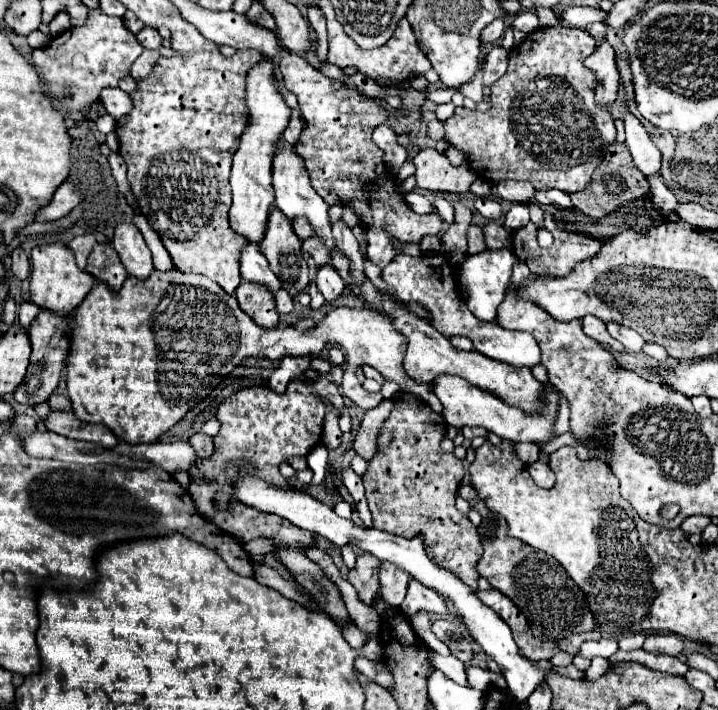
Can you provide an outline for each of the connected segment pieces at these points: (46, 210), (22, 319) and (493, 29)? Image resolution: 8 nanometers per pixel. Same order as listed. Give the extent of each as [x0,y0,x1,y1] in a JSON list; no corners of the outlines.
[[35,183,79,221],[19,301,39,329],[481,19,505,45]]

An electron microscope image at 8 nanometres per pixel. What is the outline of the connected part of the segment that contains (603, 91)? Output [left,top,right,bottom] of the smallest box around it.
[585,41,619,107]

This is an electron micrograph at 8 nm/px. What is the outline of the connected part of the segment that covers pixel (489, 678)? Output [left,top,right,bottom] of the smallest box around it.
[467,667,505,691]

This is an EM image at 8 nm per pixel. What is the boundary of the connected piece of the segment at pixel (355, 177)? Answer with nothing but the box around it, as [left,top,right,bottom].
[279,53,443,269]

